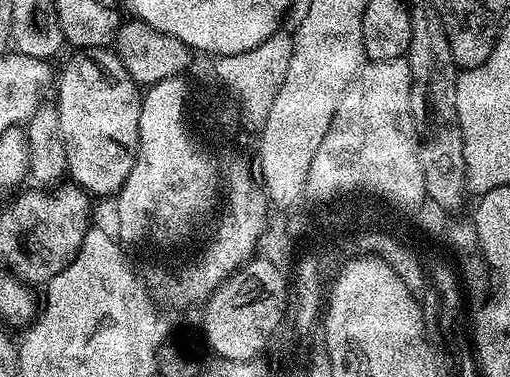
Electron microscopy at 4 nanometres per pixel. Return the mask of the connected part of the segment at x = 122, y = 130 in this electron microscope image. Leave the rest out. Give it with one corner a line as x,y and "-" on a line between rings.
111,47
86,48
72,55
76,56
70,57
68,65
60,72
60,89
54,97
56,109
60,112
58,122
62,126
62,142
66,146
67,175
93,197
111,197
120,191
130,174
133,149
139,142
142,88
134,82
134,78
130,78
126,66
122,66

